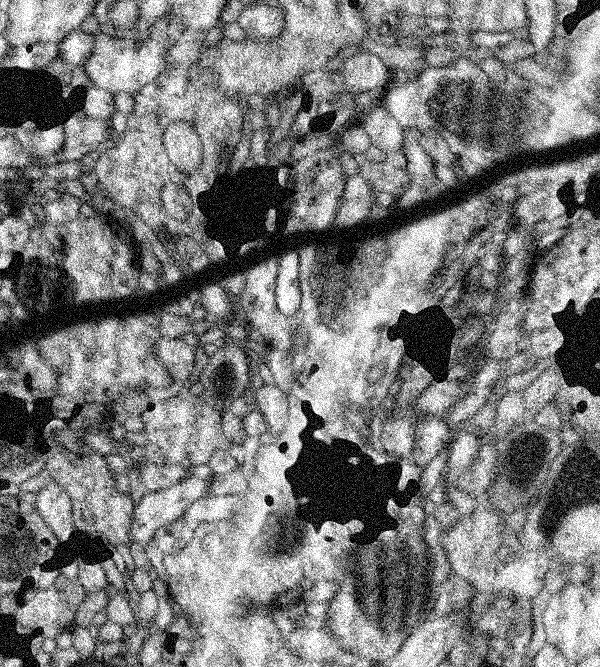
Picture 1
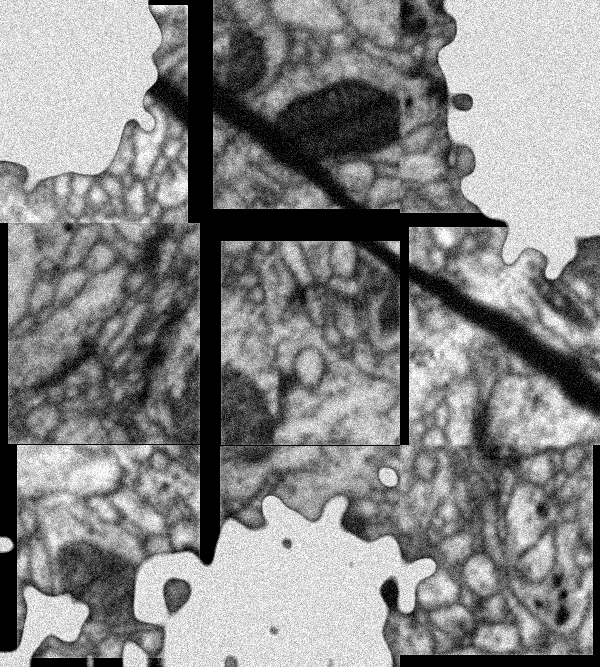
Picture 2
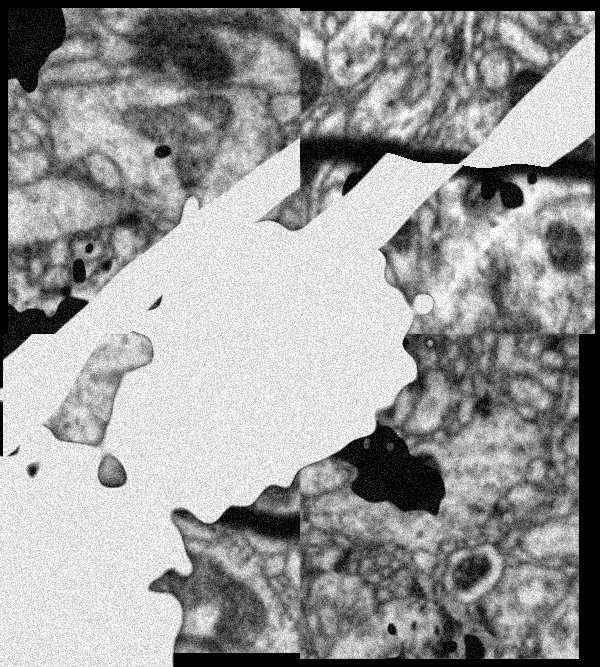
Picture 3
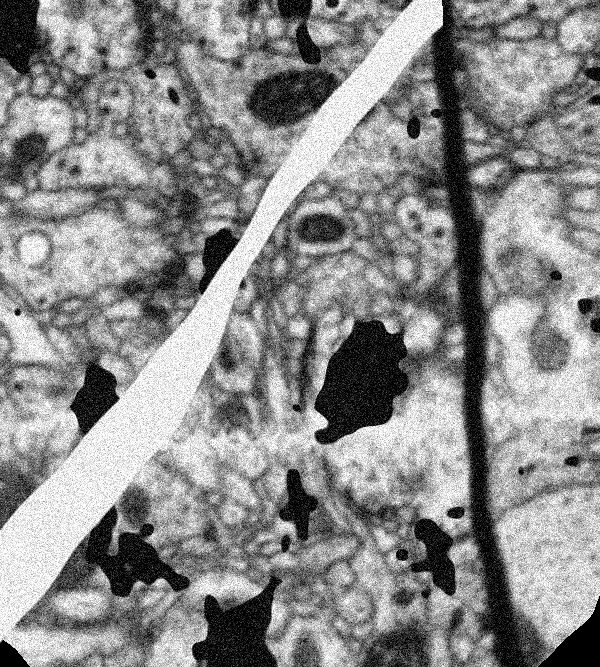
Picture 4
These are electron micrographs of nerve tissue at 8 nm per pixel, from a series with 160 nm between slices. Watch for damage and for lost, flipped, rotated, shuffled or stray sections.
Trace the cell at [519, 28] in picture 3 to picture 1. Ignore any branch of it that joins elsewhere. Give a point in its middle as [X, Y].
[177, 356]

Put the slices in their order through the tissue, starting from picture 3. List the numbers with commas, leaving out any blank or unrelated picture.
3, 4, 1, 2

